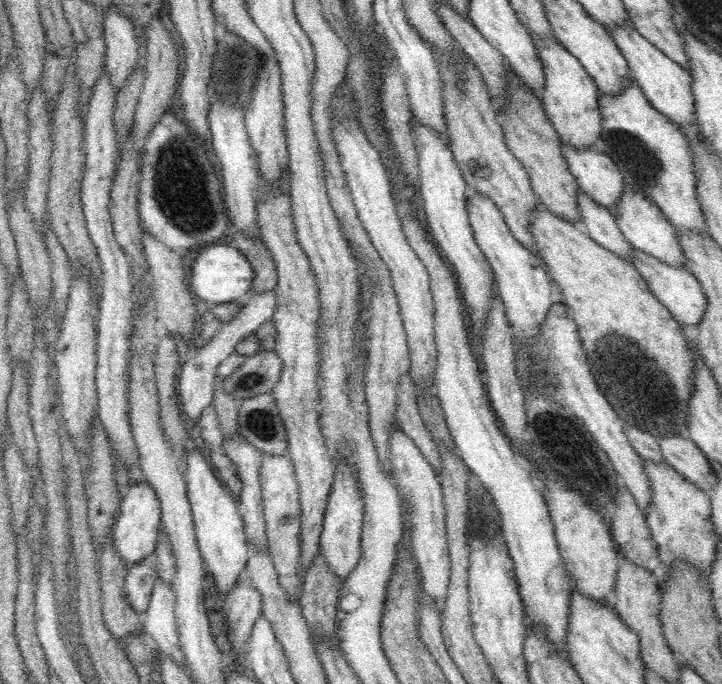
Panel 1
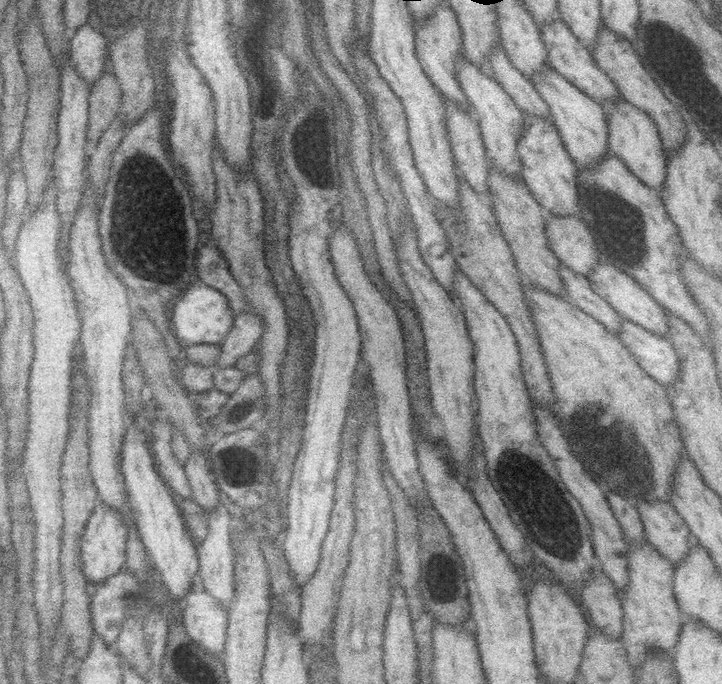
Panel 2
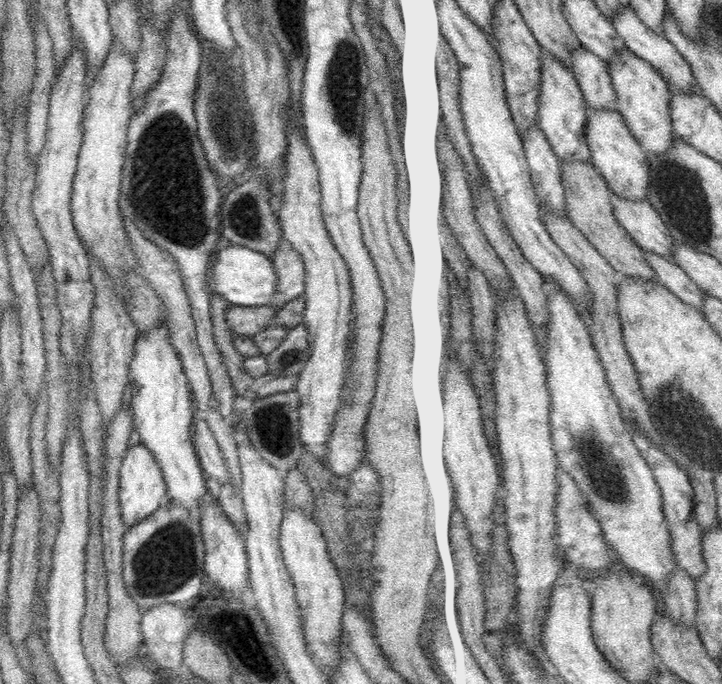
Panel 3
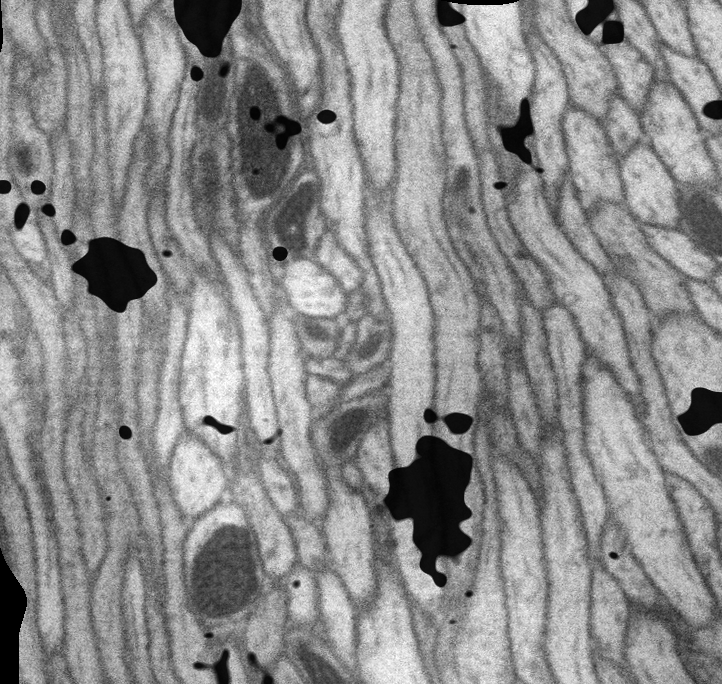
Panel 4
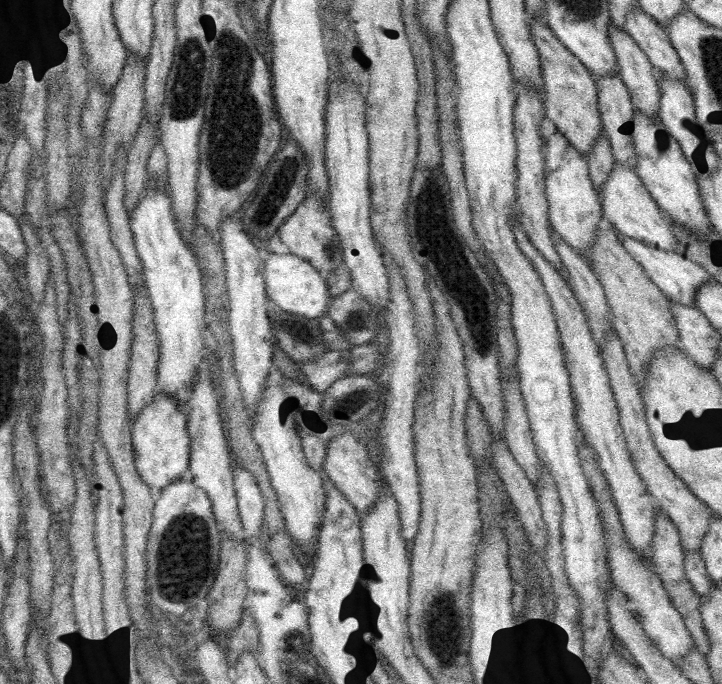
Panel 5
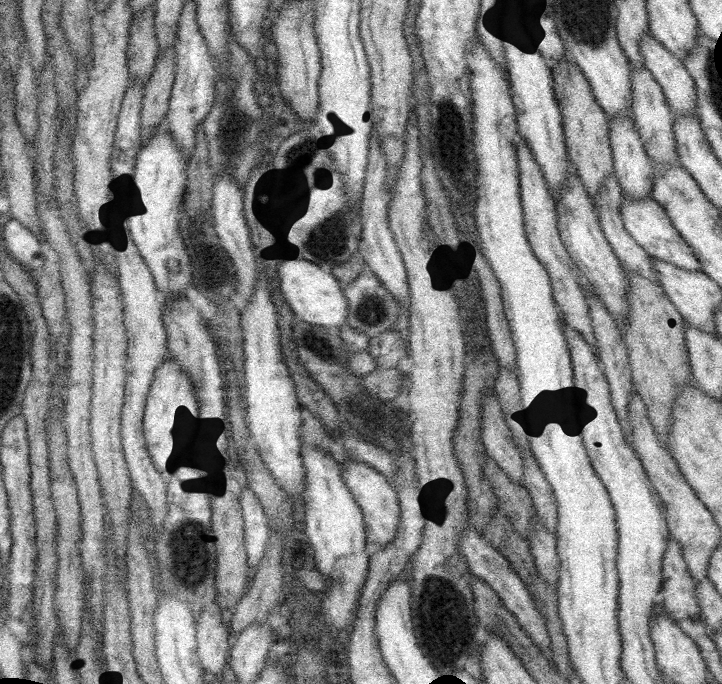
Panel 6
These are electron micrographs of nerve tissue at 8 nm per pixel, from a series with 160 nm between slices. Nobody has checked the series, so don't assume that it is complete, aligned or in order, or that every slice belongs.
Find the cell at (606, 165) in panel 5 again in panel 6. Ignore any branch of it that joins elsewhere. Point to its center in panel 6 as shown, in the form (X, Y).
(632, 258)

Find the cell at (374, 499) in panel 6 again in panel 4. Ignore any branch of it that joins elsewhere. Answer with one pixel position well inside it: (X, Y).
(373, 457)

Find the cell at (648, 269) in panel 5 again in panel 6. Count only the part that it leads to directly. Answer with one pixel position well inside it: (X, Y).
(697, 298)

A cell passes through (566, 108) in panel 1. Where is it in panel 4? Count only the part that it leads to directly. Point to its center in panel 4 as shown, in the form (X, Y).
(650, 195)

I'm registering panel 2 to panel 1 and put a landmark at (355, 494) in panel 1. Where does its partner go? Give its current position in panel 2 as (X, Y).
(315, 536)

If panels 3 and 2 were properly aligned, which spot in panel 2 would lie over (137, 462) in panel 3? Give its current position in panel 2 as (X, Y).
(108, 500)

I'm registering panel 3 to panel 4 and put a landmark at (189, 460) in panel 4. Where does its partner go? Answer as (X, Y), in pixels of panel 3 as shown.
(140, 448)

